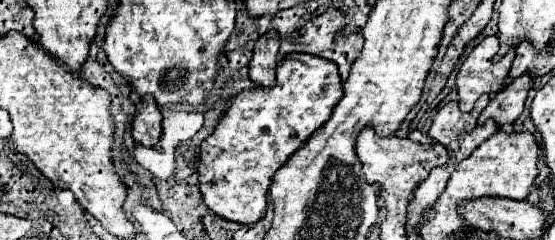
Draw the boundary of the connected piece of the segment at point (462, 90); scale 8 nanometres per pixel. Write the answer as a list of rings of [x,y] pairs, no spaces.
[[[486,36],[478,46],[474,46],[474,50],[462,62],[456,86],[460,94],[458,102],[464,112],[472,110],[474,102],[482,94],[496,94],[506,84],[516,50],[514,48],[508,50],[508,54],[500,62],[494,62],[496,52],[498,52],[498,36]]]

